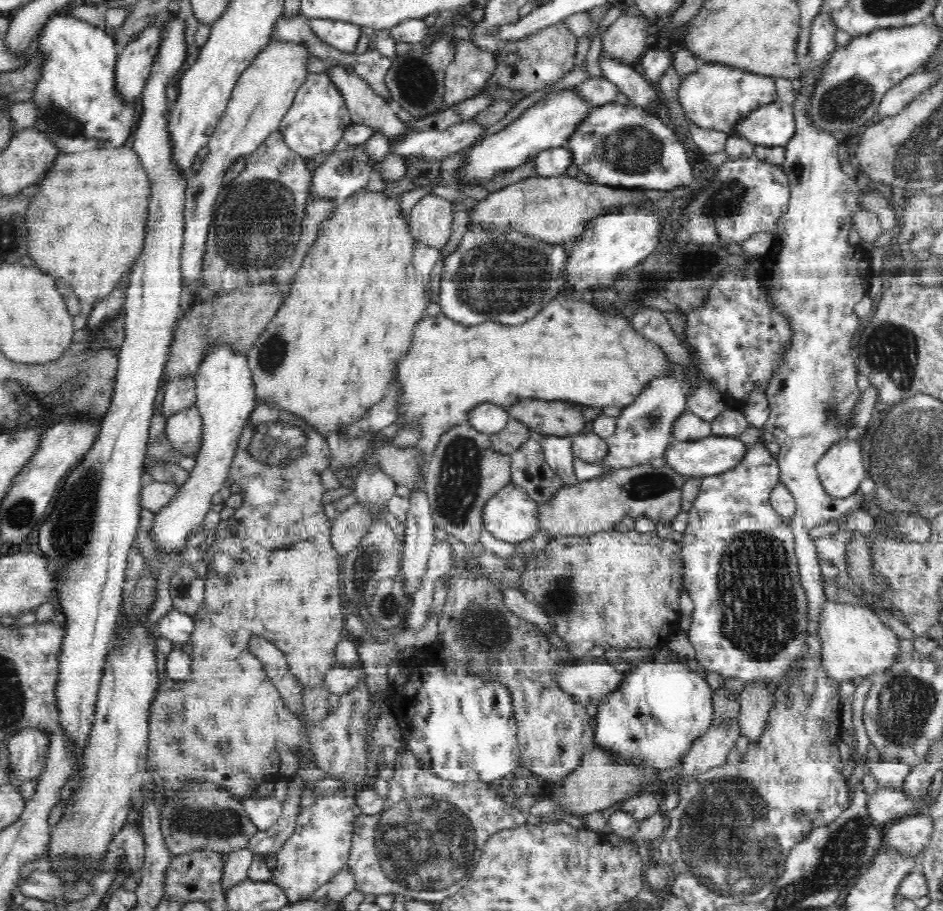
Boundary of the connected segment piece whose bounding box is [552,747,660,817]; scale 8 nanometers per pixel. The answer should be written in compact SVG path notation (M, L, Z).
M593 747L588 749L580 766L570 772L568 780L562 784L562 788L558 788L552 794L552 798L558 804L562 804L573 816L585 816L590 812L602 811L619 800L629 799L636 792L644 793L644 790L648 790L648 786L654 782L657 772L659 773L660 770L656 768L620 764L620 761L612 760L608 753Z

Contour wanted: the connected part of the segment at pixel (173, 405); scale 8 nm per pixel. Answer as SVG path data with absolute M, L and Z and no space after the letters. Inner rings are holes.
M188 374L188 376L176 378L170 384L166 384L161 414L167 419L174 412L190 405L196 406L196 403L195 379L194 376Z

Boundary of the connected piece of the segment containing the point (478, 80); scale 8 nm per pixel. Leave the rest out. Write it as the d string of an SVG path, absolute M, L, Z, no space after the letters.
M459 41L455 48L454 60L449 63L445 75L444 105L452 107L457 103L480 95L497 70L497 58L490 51L484 51L472 41Z

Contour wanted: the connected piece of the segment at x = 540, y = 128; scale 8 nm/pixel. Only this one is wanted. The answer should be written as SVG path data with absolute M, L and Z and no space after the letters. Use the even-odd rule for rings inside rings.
M573 88L562 89L558 93L548 94L540 102L526 109L516 120L513 120L504 130L476 144L470 154L468 154L468 164L460 170L462 180L470 184L480 184L482 182L502 174L503 170L513 169L524 165L532 160L540 152L554 149L566 148L568 138L576 130L576 126L581 120L588 116L592 107L588 102L579 98L578 92L573 92Z

